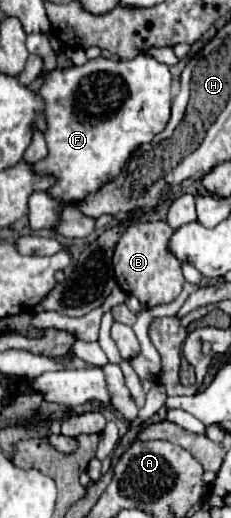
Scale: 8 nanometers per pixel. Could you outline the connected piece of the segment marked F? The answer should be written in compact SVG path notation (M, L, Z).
M140 54L132 60L108 60L98 56L88 60L84 66L54 68L46 74L38 94L46 104L44 138L48 144L48 156L32 164L32 170L36 170L36 174L52 174L52 178L56 178L56 186L46 190L48 196L60 198L60 202L82 202L88 194L100 190L108 178L116 178L138 146L152 142L152 138L164 130L170 118L172 76L168 66L160 64L152 56Z

